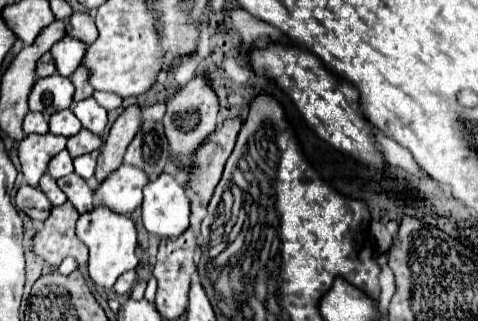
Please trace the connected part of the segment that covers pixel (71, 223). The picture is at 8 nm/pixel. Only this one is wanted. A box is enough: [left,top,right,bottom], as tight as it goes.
[31,201,87,267]

